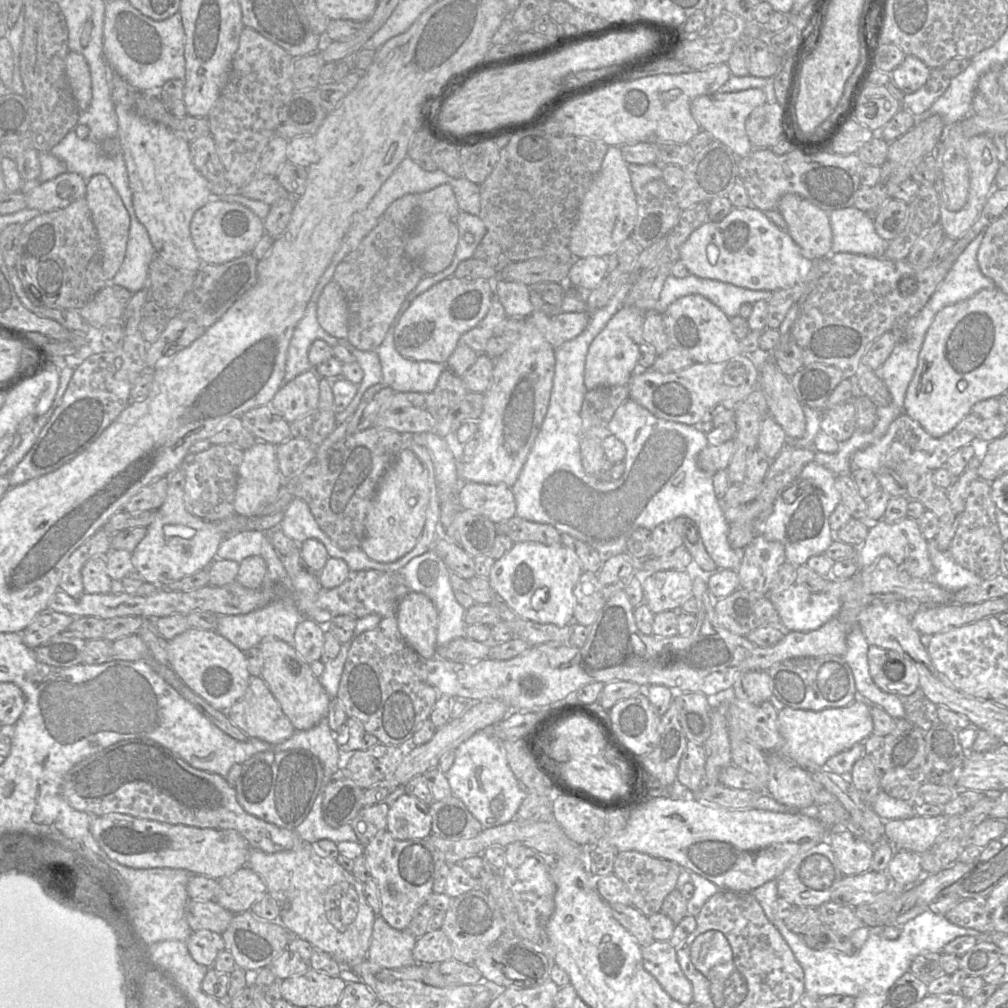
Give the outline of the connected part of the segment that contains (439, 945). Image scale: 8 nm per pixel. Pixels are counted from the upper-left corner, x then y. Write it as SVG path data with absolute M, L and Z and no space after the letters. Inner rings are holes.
M441 929L427 932L417 939L413 958L421 965L437 965L453 959L451 941Z

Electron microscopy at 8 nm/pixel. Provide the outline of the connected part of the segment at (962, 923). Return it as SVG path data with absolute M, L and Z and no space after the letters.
M986 898L963 899L944 916L957 926L975 929L981 934L996 933L989 917Z

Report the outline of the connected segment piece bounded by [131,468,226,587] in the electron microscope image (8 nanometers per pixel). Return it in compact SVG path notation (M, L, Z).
M179 468L165 478L166 498L156 510L145 537L131 552L134 569L146 582L159 587L207 568L216 558L217 549L226 537L215 523L197 517L185 508L185 478Z

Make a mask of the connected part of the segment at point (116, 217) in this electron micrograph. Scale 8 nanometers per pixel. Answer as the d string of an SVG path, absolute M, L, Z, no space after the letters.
M98 174L87 180L85 199L97 233L102 268L106 279L112 279L122 265L130 228L130 216L123 201L106 175Z

